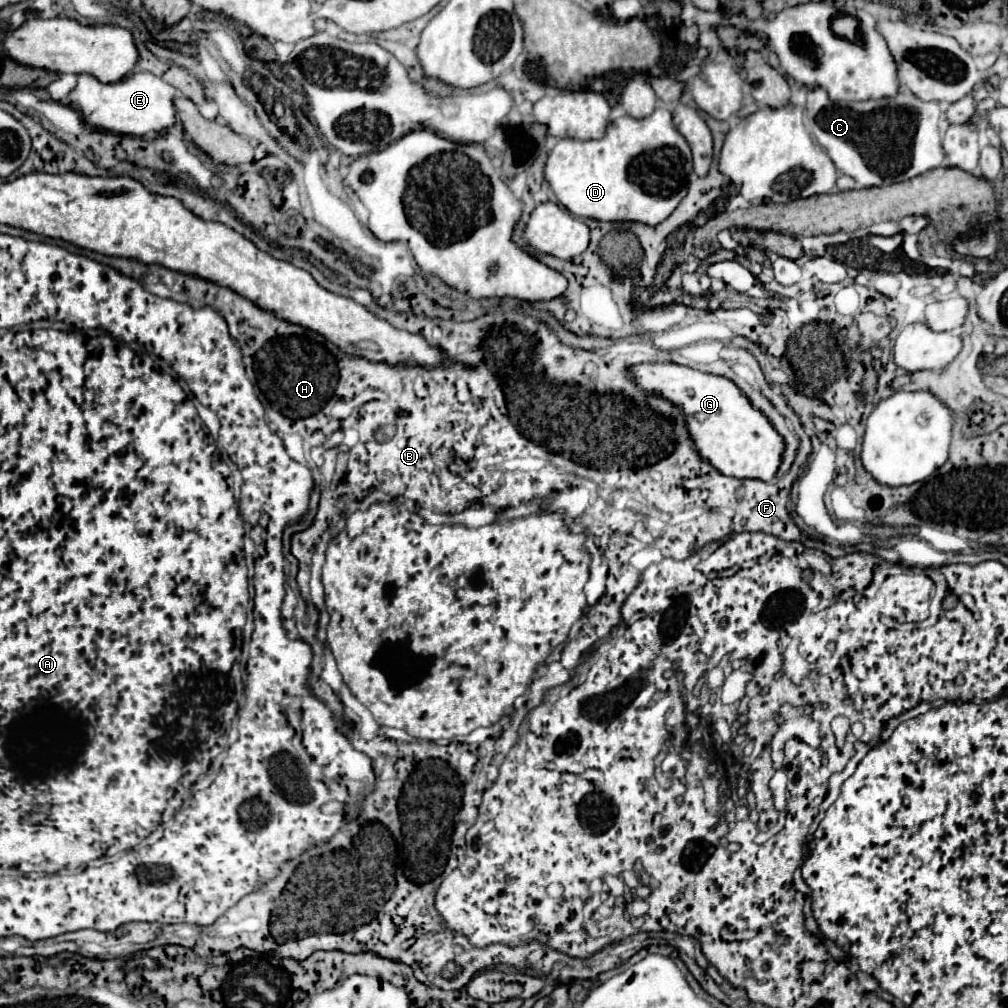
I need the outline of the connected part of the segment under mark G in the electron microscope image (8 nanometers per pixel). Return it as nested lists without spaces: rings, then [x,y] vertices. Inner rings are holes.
[[[671,362],[637,364],[629,370],[629,378],[643,392],[661,396],[681,408],[695,450],[715,470],[733,478],[755,478],[765,482],[775,476],[777,466],[781,464],[783,438],[731,380]]]

